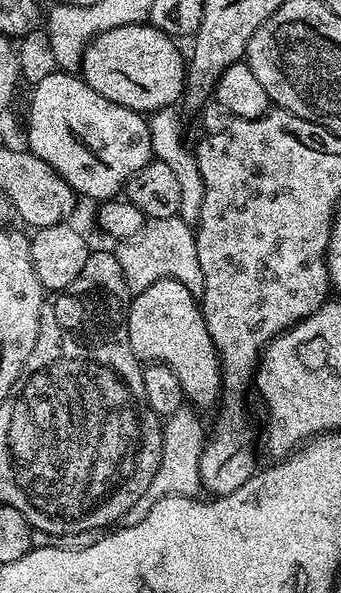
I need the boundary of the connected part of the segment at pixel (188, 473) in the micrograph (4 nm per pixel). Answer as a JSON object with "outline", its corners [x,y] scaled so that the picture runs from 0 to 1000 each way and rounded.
{"outline":[[[543,685],[510,691],[510,698],[499,698],[478,710],[475,772],[463,779],[452,813],[440,813],[440,820],[428,820],[428,833],[416,833],[416,840],[405,840],[405,847],[393,847],[393,853],[375,862],[372,882],[416,880],[416,874],[428,874],[440,853],[452,853],[452,847],[475,847],[475,840],[501,836],[575,840],[589,835],[587,766],[604,747],[604,727],[598,728],[587,718],[587,708],[572,698],[578,700],[560,686]]]}

